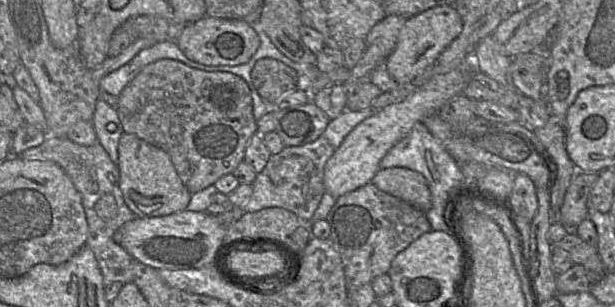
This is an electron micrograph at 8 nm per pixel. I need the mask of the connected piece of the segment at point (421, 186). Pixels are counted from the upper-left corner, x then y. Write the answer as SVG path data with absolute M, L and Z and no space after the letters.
M397 166L380 169L370 183L423 212L431 208L432 200L428 182L415 170Z

